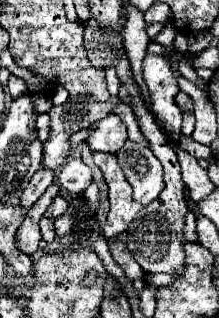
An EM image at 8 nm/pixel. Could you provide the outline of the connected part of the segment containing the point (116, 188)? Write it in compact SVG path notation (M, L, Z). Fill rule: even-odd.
M95 152L93 160L101 168L101 172L105 176L105 182L109 186L111 210L107 214L107 222L105 222L103 234L105 234L105 238L115 238L115 236L119 236L121 232L125 232L129 228L131 220L137 216L137 212L143 206L133 200L131 184L125 182L123 170L119 168L115 154Z

